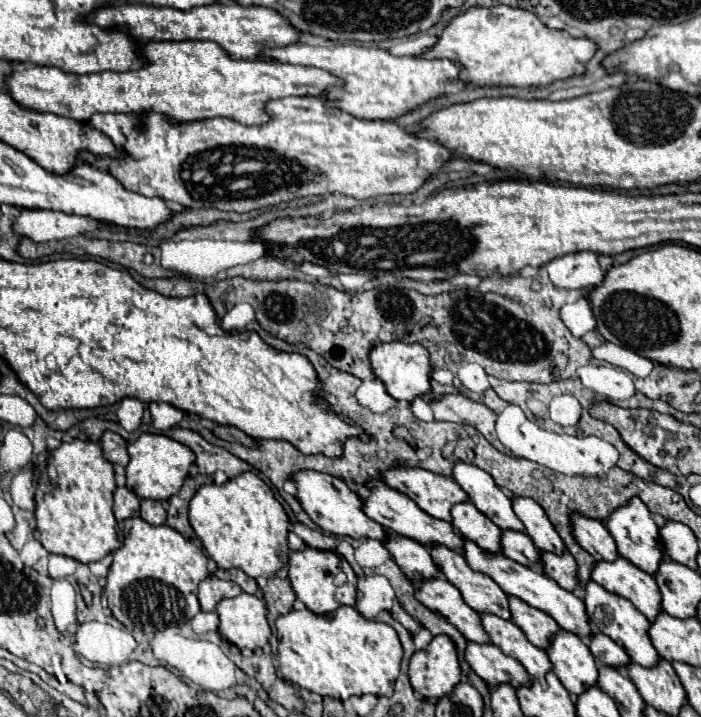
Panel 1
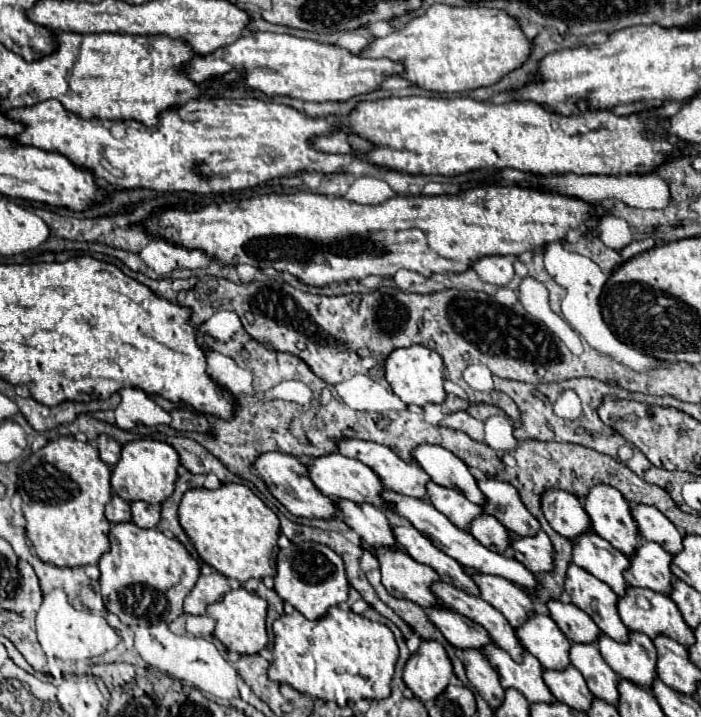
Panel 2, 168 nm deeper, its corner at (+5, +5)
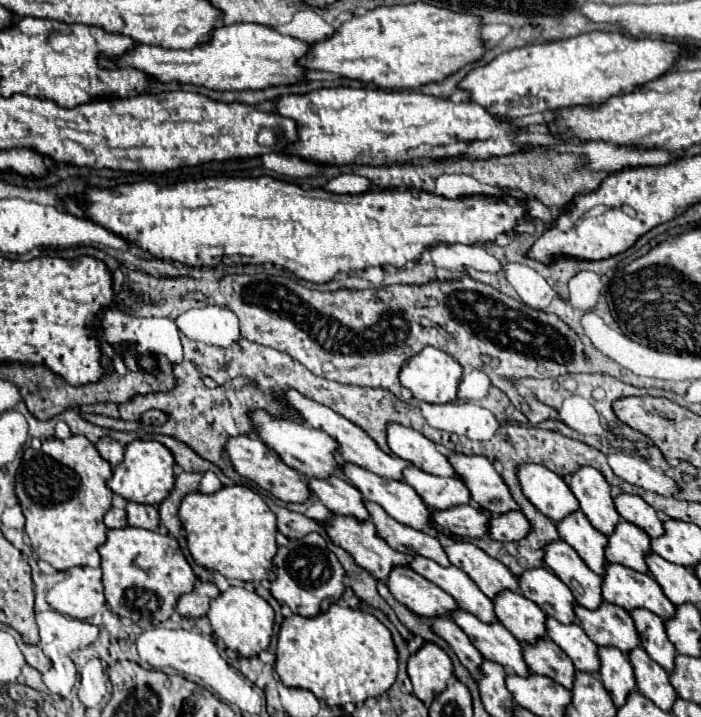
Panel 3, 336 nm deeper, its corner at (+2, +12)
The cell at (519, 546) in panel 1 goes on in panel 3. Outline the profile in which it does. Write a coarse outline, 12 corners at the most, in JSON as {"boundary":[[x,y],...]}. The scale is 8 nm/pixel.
{"boundary":[[465,504],[435,510],[437,526],[461,538],[489,536],[489,514]]}

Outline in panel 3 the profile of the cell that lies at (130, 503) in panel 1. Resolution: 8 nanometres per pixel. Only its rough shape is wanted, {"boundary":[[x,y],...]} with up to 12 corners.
{"boundary":[[111,508],[105,514],[107,528],[125,528],[127,512]]}

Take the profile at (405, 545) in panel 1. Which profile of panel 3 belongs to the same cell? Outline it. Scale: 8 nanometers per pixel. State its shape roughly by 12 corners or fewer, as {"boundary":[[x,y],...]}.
{"boundary":[[345,478],[309,480],[337,516],[369,520],[363,494]]}

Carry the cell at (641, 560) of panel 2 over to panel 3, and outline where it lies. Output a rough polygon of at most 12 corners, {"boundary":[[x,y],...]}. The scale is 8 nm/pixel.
{"boundary":[[629,522],[609,536],[609,562],[649,574],[651,538]]}

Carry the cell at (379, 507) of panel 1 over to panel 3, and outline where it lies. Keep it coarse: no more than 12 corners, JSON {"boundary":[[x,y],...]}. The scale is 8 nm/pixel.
{"boundary":[[253,412],[259,438],[305,478],[341,474],[337,440]]}

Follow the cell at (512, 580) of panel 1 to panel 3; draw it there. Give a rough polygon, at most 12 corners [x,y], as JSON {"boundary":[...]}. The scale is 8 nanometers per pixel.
{"boundary":[[343,464],[365,500],[415,530],[441,536],[409,484]]}

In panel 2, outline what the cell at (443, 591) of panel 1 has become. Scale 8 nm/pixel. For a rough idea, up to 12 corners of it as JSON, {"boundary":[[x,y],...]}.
{"boundary":[[378,547],[382,585],[422,609],[440,603],[434,569],[402,549]]}

